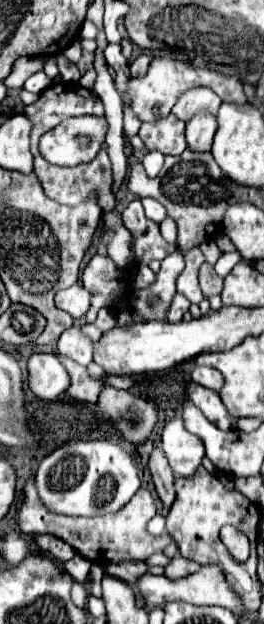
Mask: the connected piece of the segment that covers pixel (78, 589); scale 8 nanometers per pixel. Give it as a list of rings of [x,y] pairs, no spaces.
[[[87,576],[85,582],[75,582],[75,584],[73,584],[73,590],[71,590],[71,598],[73,598],[75,604],[79,604],[81,608],[85,606],[87,596],[89,596],[89,592],[87,592],[87,584],[89,584],[89,582],[91,582],[91,576]]]

